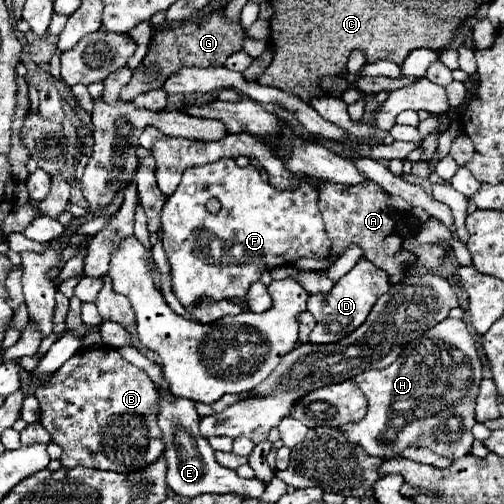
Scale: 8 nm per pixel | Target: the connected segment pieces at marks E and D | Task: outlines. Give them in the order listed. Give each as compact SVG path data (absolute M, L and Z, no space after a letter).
M177 398L175 402L161 400L159 426L163 430L165 458L167 458L167 482L171 490L185 498L195 498L199 494L237 494L241 498L259 498L265 492L265 482L255 478L241 478L235 470L223 468L213 456L213 448L197 430L199 414L193 402Z
M359 260L351 272L347 272L329 294L321 296L321 294L313 294L307 302L307 310L315 316L317 326L315 330L309 334L309 342L311 344L325 344L325 342L339 342L341 338L345 338L347 334L351 334L353 330L357 330L367 314L373 308L373 302L385 294L389 290L389 276L373 266L369 260Z

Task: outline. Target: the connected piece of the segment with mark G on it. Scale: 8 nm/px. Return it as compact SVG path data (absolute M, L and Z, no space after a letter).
M215 12L211 18L201 20L201 22L165 26L155 32L147 56L133 70L133 78L121 90L121 98L125 102L131 102L139 94L159 90L165 84L165 78L169 78L171 74L175 74L177 70L185 66L201 66L201 68L223 66L227 56L241 50L241 38L243 38L243 26L227 22L221 12Z

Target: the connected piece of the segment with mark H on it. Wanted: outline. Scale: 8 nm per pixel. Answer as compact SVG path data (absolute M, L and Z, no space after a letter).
M447 318L429 328L425 336L417 338L417 342L409 342L409 346L405 346L405 350L399 354L397 362L393 362L389 368L369 370L353 376L351 382L369 398L369 410L361 422L343 424L337 426L337 430L341 430L341 434L349 438L349 442L361 446L369 456L383 460L401 458L403 450L407 448L429 448L431 452L449 460L467 456L473 444L471 428L475 426L475 398L483 374L483 364L471 336L473 334L463 320Z

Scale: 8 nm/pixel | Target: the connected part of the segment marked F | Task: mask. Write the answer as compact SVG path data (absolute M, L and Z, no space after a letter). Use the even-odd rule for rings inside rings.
M229 158L185 170L181 184L163 206L161 222L161 242L171 264L173 292L183 306L191 306L203 296L211 300L243 300L249 284L259 280L263 270L271 270L281 264L293 264L301 256L325 258L331 246L331 240L325 232L325 222L317 208L317 190L309 182L301 182L295 190L279 190L269 184L255 166L249 164L239 168L235 160ZM209 198L219 198L221 210L217 214L207 210L205 204Z

